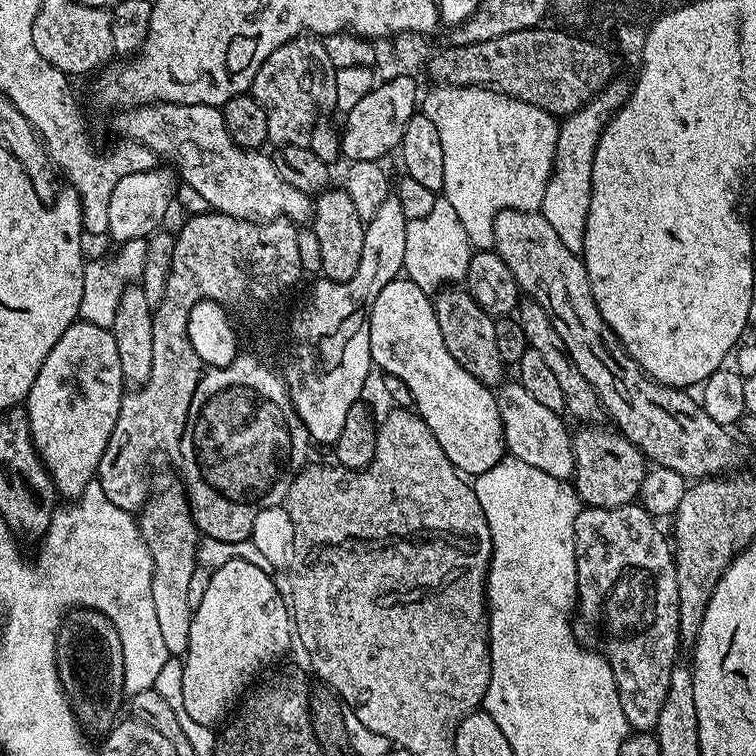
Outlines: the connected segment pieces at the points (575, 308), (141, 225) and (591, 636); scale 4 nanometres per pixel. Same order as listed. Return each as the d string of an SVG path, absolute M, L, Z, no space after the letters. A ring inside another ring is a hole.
M513 208L502 210L492 219L492 242L494 251L502 258L502 262L510 266L510 274L514 274L521 293L548 311L550 322L554 330L558 330L558 338L562 338L574 366L578 366L578 370L582 370L582 378L586 378L586 382L594 386L607 419L613 420L611 423L639 452L643 452L653 465L675 470L688 482L706 480L731 469L728 467L736 460L736 444L728 433L731 431L725 425L714 422L714 418L706 414L704 405L695 395L678 388L670 388L667 384L659 384L643 372L638 362L622 346L611 326L602 318L590 290L590 278L586 274L583 259L577 253L566 250L562 238L558 238L558 233L550 227L550 222L546 222L544 216L539 212Z
M157 166L149 171L128 174L111 191L107 211L107 235L117 245L126 241L147 239L161 229L180 182L175 171L168 166ZM164 167L164 168L163 168Z
M636 502L617 508L584 506L574 522L576 639L604 656L614 670L622 714L636 734L655 729L662 702L666 702L670 674L678 662L676 651L682 648L674 548L656 524Z

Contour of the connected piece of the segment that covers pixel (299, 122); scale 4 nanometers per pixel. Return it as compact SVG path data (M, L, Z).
M305 34L278 46L254 74L250 95L266 110L266 130L273 145L308 146L312 131L321 123L320 112L335 109L334 82L336 69L326 54L319 36Z

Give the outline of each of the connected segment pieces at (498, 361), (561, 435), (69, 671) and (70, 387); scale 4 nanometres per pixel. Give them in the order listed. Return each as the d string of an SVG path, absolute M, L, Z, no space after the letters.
M466 290L441 291L434 303L438 326L442 330L442 342L446 342L446 350L450 350L454 362L458 362L458 366L462 366L466 374L474 374L478 382L489 386L499 385L505 379L506 365L494 342L495 319Z
M504 382L495 389L498 402L498 414L504 427L504 444L507 455L538 466L554 478L568 482L576 471L576 455L572 449L573 433L564 425L565 417L561 413L541 406L537 400L518 382Z
M77 608L65 615L60 625L60 632L56 636L56 669L67 707L81 729L88 734L111 732L118 720L116 711L122 708L122 669L118 630L114 630L114 626L106 616L92 608Z
M77 322L71 324L54 342L54 350L46 354L34 386L30 386L26 401L26 411L30 422L30 434L44 464L44 469L52 475L57 493L64 498L77 498L90 483L93 483L98 462L102 462L102 450L110 442L114 422L118 422L120 400L124 397L126 385L122 374L122 362L118 362L118 346L114 346L111 331L102 326Z

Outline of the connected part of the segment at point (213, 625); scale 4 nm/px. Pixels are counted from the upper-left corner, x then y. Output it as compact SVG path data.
M231 560L209 575L206 594L202 594L202 602L198 602L192 614L190 654L182 660L182 702L194 722L209 726L219 725L233 711L237 701L249 691L253 681L272 666L267 664L272 664L279 656L286 655L288 647L294 644L294 625L285 593L283 596L276 589L275 582L268 574L265 569L245 560Z

